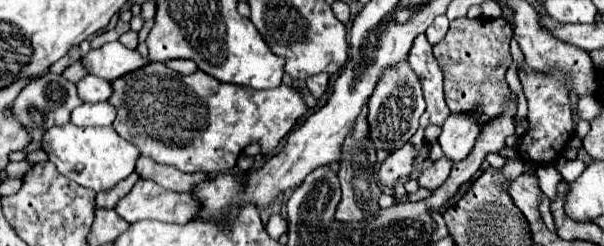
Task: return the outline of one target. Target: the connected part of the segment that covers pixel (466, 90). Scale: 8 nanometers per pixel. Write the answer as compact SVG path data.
M461 17L451 21L445 39L433 47L433 55L439 61L439 67L445 75L443 91L445 91L445 103L449 105L451 111L455 113L469 111L471 107L481 103L483 107L481 123L485 123L501 113L503 101L507 97L515 97L505 81L505 71L511 63L511 51L509 51L511 37L513 37L511 25L503 17L497 19Z

